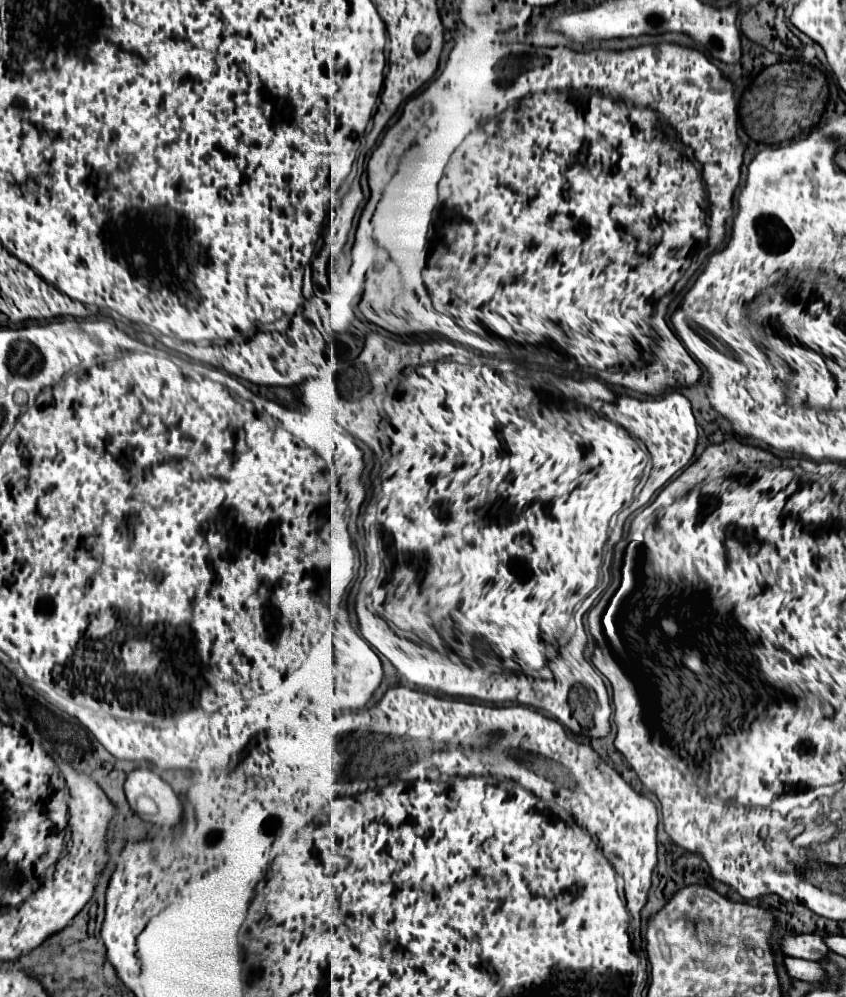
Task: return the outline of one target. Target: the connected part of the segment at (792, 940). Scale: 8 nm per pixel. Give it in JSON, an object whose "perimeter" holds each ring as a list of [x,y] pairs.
{"perimeter":[[[784,935],[780,939],[780,949],[788,957],[800,957],[810,961],[820,961],[828,953],[828,947],[822,945],[820,935]]]}

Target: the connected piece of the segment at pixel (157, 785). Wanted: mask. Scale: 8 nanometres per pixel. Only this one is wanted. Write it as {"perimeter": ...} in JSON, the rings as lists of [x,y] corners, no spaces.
{"perimeter":[[[134,769],[124,783],[130,807],[154,825],[176,825],[182,817],[182,805],[172,787],[152,769]]]}

